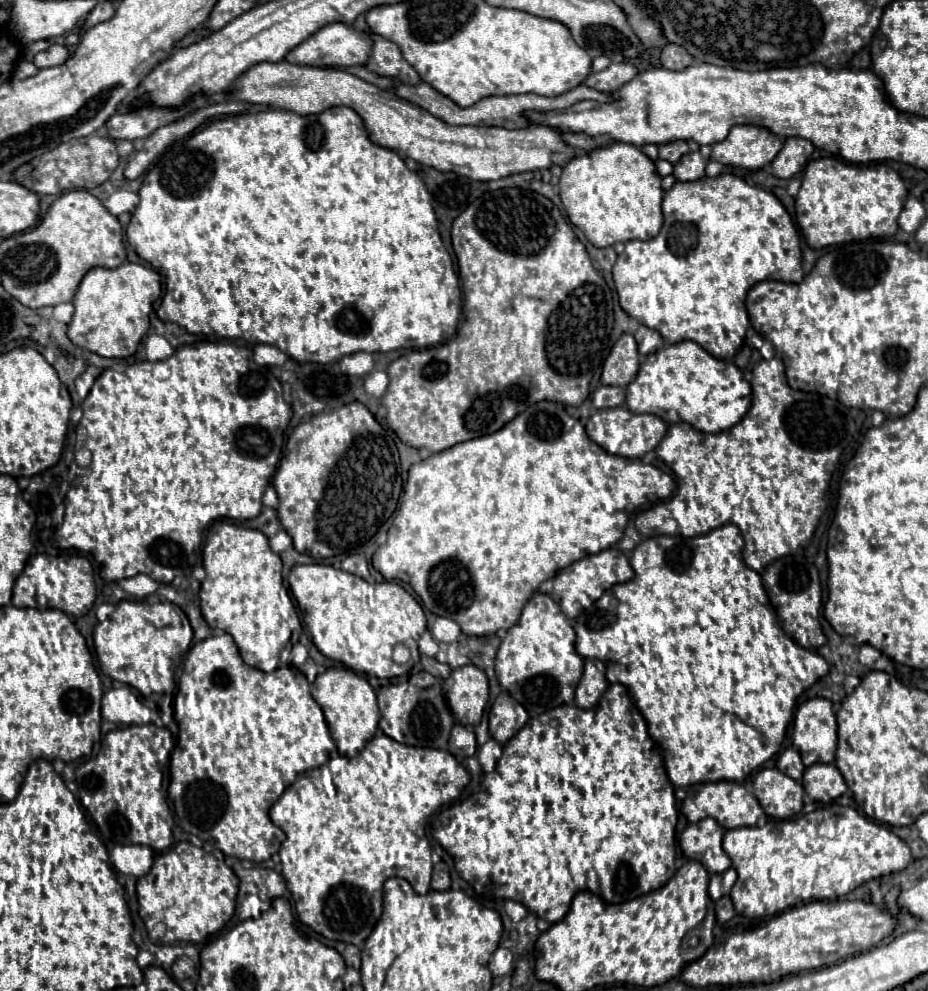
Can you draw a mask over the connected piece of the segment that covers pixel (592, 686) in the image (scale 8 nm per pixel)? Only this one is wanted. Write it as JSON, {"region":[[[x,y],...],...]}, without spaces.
{"region":[[[586,660],[582,680],[576,688],[576,698],[574,698],[576,706],[584,708],[584,710],[592,708],[600,700],[600,696],[606,692],[606,688],[608,688],[606,676],[596,668],[596,664],[592,660]]]}

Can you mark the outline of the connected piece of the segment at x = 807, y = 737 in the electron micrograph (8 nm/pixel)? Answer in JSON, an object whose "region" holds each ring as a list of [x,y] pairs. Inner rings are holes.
{"region":[[[826,698],[804,702],[794,716],[792,740],[800,750],[804,766],[816,762],[832,764],[836,756],[836,716],[832,702]]]}

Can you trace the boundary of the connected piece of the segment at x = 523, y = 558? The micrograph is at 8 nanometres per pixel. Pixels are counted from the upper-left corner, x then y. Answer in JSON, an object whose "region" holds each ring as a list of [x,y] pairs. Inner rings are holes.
{"region":[[[538,402],[538,404],[530,406],[528,410],[524,410],[522,414],[518,414],[516,420],[508,422],[502,430],[488,434],[488,436],[482,436],[482,438],[474,438],[474,440],[456,444],[448,450],[432,454],[424,462],[414,464],[408,472],[408,480],[406,480],[406,488],[402,494],[400,508],[398,508],[398,512],[392,520],[392,526],[388,530],[388,540],[386,540],[386,544],[382,544],[374,552],[372,566],[386,580],[402,580],[402,582],[410,584],[412,590],[420,596],[424,608],[428,608],[436,616],[444,616],[444,618],[458,622],[464,634],[468,634],[468,636],[496,634],[500,628],[508,630],[510,626],[514,626],[514,622],[518,622],[524,604],[528,602],[528,598],[538,590],[538,586],[544,580],[554,578],[558,570],[570,566],[572,562],[576,562],[580,558],[598,554],[598,552],[608,550],[614,544],[618,544],[622,534],[624,534],[624,528],[628,524],[630,514],[646,503],[670,498],[672,490],[674,490],[674,480],[668,474],[660,472],[656,466],[642,464],[636,458],[622,458],[622,456],[608,454],[598,444],[594,444],[586,436],[584,426],[576,418],[568,416],[566,410],[562,408],[562,404]]]}

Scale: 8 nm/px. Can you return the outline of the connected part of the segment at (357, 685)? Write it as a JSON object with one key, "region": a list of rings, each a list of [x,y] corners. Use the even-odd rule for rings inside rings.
{"region":[[[328,668],[312,684],[312,696],[322,706],[326,724],[340,754],[348,758],[358,756],[364,750],[366,742],[376,734],[380,720],[377,696],[368,680],[348,668]]]}

